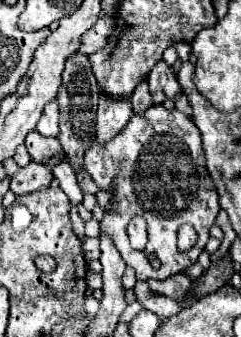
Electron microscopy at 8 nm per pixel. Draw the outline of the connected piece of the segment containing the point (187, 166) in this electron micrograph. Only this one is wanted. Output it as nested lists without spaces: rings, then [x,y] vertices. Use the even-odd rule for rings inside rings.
[[[151,105],[143,115],[135,113],[111,141],[99,143],[95,139],[85,151],[85,169],[99,189],[109,189],[113,195],[113,205],[101,219],[101,231],[111,237],[123,261],[135,269],[137,279],[167,279],[197,261],[221,207],[215,185],[205,169],[201,135],[191,117],[175,109],[173,119],[171,111],[163,105]],[[135,215],[145,217],[149,233],[149,243],[141,253],[131,249],[127,239],[127,223]],[[183,223],[191,223],[199,235],[195,247],[187,253],[177,251],[177,229]],[[149,255],[161,261],[159,269],[149,263]]]

